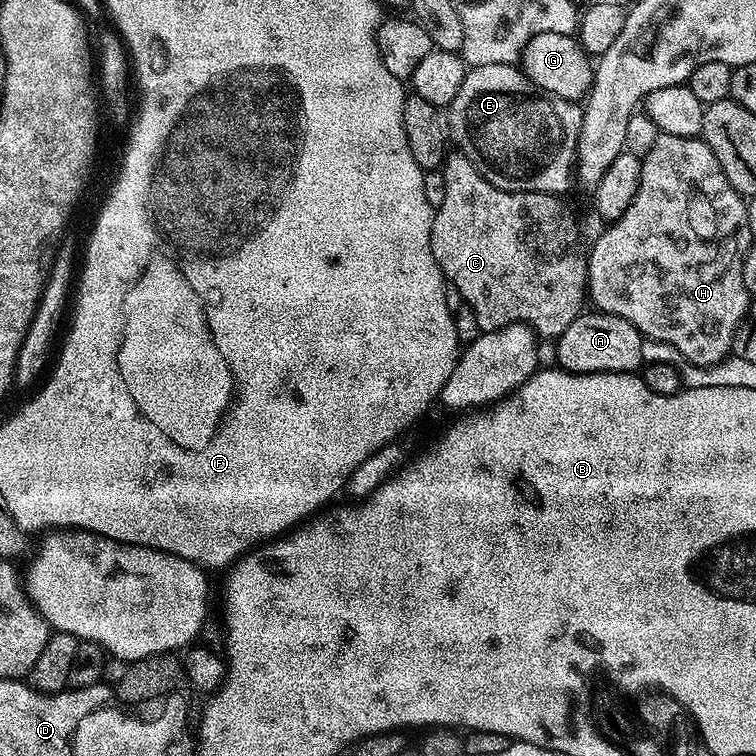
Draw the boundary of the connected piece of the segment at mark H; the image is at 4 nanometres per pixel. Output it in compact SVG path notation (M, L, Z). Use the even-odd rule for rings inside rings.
M660 133L658 142L650 149L640 161L640 181L638 190L632 199L632 205L626 210L626 214L618 221L609 223L608 228L592 244L592 252L587 253L588 258L588 287L587 295L597 309L601 312L609 312L628 320L640 335L648 340L658 340L674 346L683 359L691 364L716 364L732 352L732 339L742 322L742 318L748 309L750 299L746 285L742 282L742 258L748 248L753 247L754 233L750 230L750 218L748 217L748 204L745 197L740 196L726 182L726 176L722 174L722 166L718 166L718 158L714 158L714 150L699 135L692 137L675 137L672 134Z

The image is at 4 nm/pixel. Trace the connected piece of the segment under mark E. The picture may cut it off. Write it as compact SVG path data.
M487 64L465 71L462 86L458 86L458 94L446 109L446 127L455 151L462 153L496 188L564 194L568 183L574 180L576 143L583 117L584 109L579 103L544 92L516 64Z

